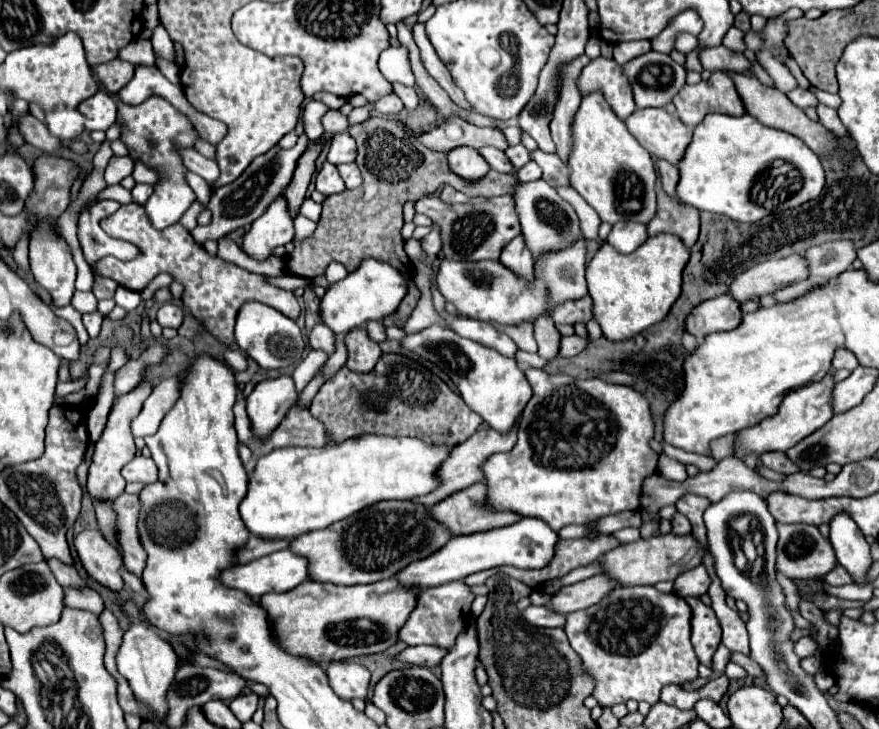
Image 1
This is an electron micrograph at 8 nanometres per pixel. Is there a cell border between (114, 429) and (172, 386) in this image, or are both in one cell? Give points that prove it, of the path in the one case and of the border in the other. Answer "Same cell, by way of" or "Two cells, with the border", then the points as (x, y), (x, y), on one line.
Two cells, with the border (134, 437), (130, 429), (131, 420), (141, 411), (145, 400), (154, 390), (154, 385)

